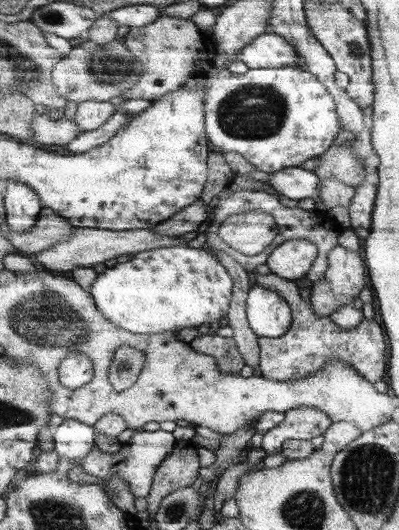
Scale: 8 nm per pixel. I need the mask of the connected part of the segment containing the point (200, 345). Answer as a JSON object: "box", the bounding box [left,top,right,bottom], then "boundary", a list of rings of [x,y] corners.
{"box":[190,332,248,376],"boundary":[[[208,332],[206,336],[196,336],[190,344],[194,346],[196,352],[212,356],[226,374],[240,376],[240,370],[248,366],[238,350],[238,342],[234,340],[234,336],[224,338],[224,336],[214,336]]]}

